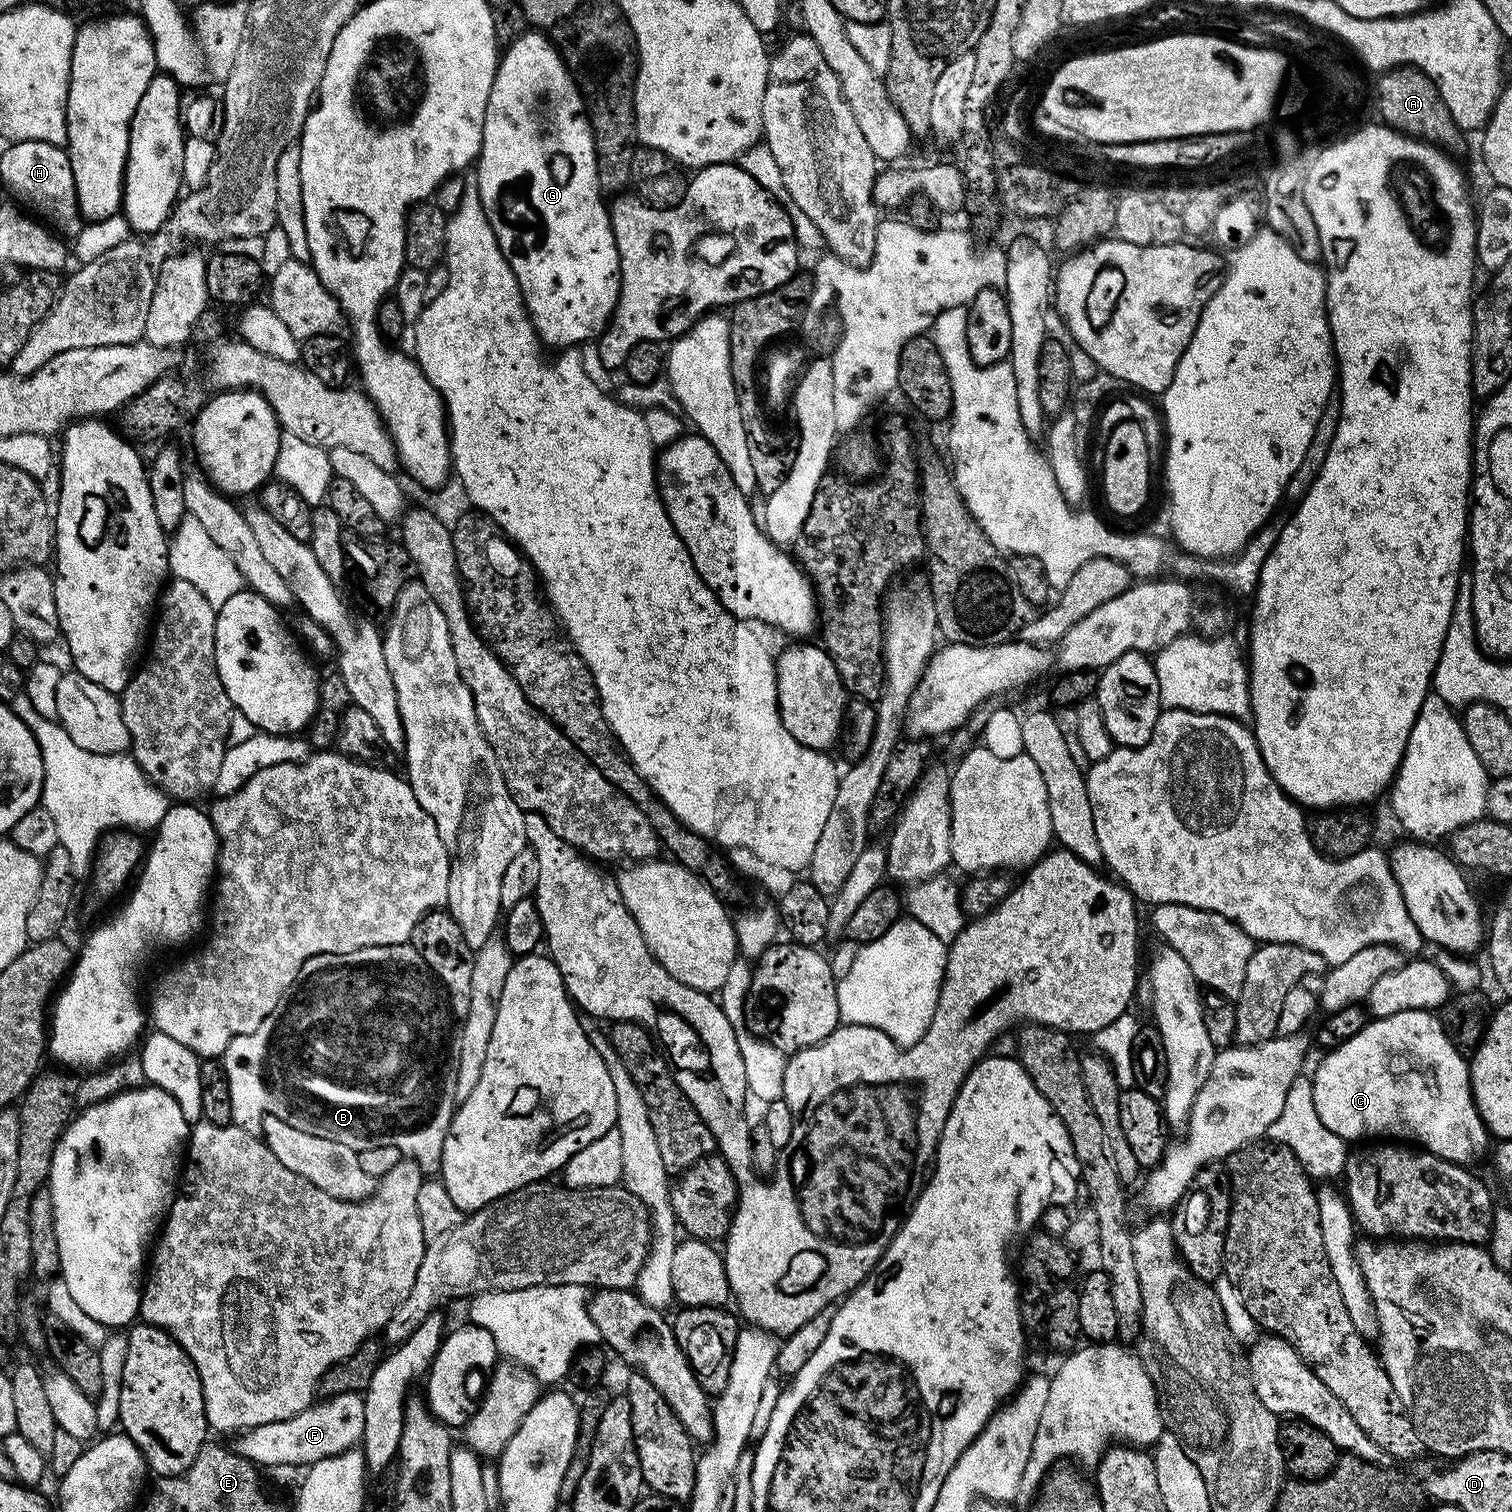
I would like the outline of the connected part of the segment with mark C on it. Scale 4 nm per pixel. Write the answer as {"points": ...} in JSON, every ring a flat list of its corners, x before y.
{"points":[[1422,1008,1402,1010,1398,1014,1390,1014,1381,1020,1373,1019,1371,1022,1365,1023,1364,1029,1361,1032,1354,1034,1348,1040,1339,1041,1335,1047,1336,1049,1317,1066,1316,1073,1310,1076,1313,1086,1314,1108,1318,1112,1318,1118,1322,1120,1322,1124,1326,1126,1327,1130,1340,1135,1347,1142,1360,1140,1363,1136,1372,1136,1368,1138,1384,1138,1387,1137,1384,1135,1389,1132,1392,1135,1389,1137,1395,1138,1397,1141,1411,1142,1413,1145,1419,1146,1423,1151,1433,1152,1438,1158,1449,1160,1451,1164,1462,1164,1465,1166,1471,1165,1471,1160,1478,1159,1484,1151,1485,1153,1489,1151,1490,1142,1488,1144,1488,1140,1490,1141,1490,1133,1484,1126,1484,1119,1480,1117,1479,1110,1476,1109,1476,1103,1472,1097,1472,1084,1468,1081,1469,1061,1465,1059,1460,1049,1454,1047,1450,1042,1450,1038,1446,1038,1446,1034,1440,1025,1439,1015]]}

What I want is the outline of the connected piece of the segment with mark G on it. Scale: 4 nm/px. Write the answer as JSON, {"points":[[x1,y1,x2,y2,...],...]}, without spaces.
{"points":[[528,30,512,44,507,45,499,57,494,86,490,90,490,98,486,102,486,114,482,126,482,146,474,165,474,171,478,182,478,194,482,198,486,218,494,230,494,238,498,238,498,246,502,250,502,254,506,258,506,262,510,262,510,270,514,270,514,278,518,278,520,293,524,299,524,305,528,307,528,316,536,327,536,335,540,337,541,345,547,346,549,349,552,347,556,348,555,350,563,350,580,346,585,342,595,341,600,333,608,327,608,321,612,319,612,312,616,309,618,302,620,259,612,233,610,208,600,191,596,157,596,137,592,134,592,121,588,117,576,77,572,75,572,71,565,64,559,48,543,32]]}

